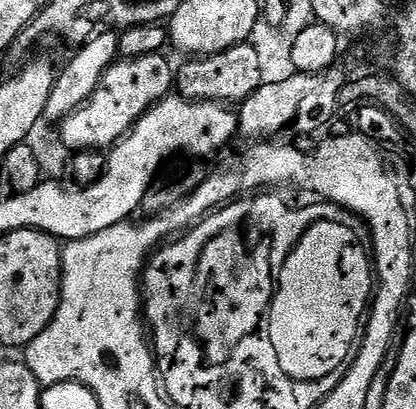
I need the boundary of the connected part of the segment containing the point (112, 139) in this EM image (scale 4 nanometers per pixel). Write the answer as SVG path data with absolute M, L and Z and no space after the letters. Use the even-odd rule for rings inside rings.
M154 52L153 54L145 54L141 58L122 58L115 61L107 72L101 78L101 82L97 86L97 90L93 90L93 94L85 103L78 108L77 111L69 113L61 122L63 135L61 140L68 149L71 150L107 150L119 143L131 127L134 126L144 114L152 108L159 100L164 100L172 91L175 83L175 72L173 64L166 60L166 55Z

